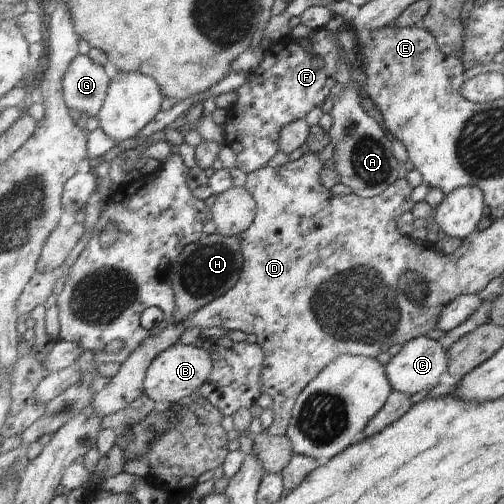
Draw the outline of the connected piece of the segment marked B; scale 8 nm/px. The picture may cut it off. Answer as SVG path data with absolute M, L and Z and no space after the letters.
M177 343L162 352L149 366L144 380L144 392L154 401L177 405L199 393L200 388L212 376L214 365L212 354L207 348Z

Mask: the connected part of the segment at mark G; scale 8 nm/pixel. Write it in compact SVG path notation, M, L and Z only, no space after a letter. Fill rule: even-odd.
M79 53L63 77L64 99L70 108L97 117L104 108L111 80L101 64Z

